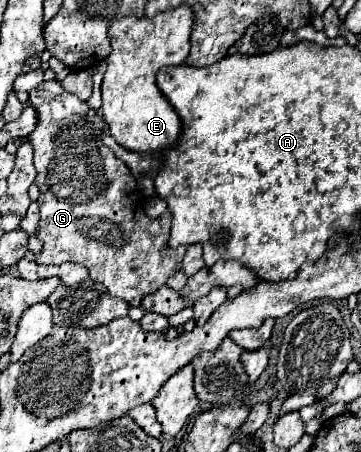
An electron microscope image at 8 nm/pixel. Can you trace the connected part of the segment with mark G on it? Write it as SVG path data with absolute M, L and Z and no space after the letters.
M57 80L41 82L29 90L29 102L37 110L37 128L27 138L33 146L33 160L37 168L35 184L39 186L39 208L41 220L35 238L43 242L43 250L35 254L37 264L63 264L77 262L89 270L91 280L101 282L107 292L115 298L123 298L129 306L141 306L143 298L165 286L167 278L181 270L181 260L186 246L169 248L169 228L171 214L161 214L159 218L149 218L137 198L137 184L129 168L101 144L101 120L99 112L81 102L75 94L63 90Z

